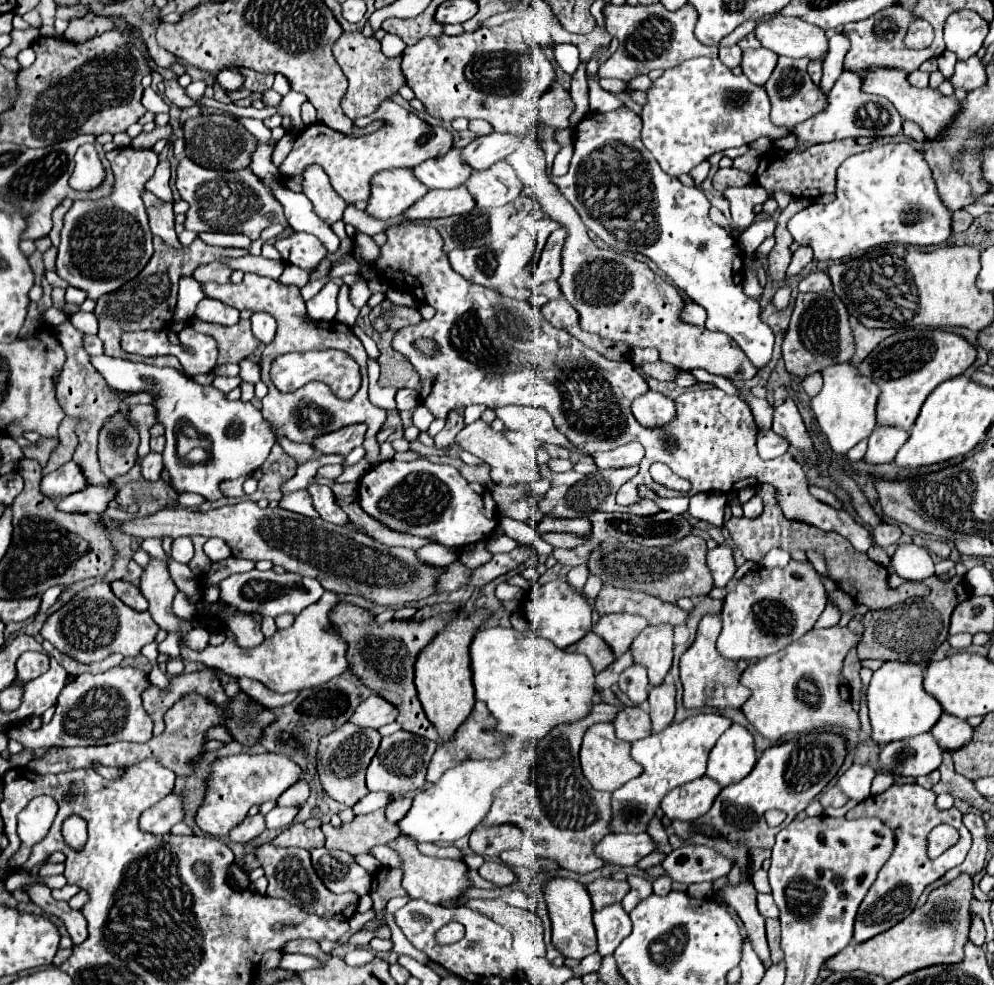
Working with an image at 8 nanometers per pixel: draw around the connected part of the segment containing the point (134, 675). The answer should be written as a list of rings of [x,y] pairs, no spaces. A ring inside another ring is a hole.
[[[114,666],[106,670],[104,674],[80,674],[60,692],[56,712],[48,724],[44,724],[40,730],[30,730],[20,724],[8,730],[8,738],[18,740],[26,748],[28,754],[38,748],[50,748],[50,746],[98,746],[98,744],[110,744],[110,742],[120,742],[120,740],[148,742],[152,738],[152,720],[142,708],[142,692],[146,688],[150,688],[148,672],[140,668]]]

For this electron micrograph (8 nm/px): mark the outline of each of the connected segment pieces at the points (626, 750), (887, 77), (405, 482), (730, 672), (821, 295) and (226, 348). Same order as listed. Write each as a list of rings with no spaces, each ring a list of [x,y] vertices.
[[[608,722],[596,724],[584,734],[584,742],[582,742],[582,750],[580,750],[580,762],[582,762],[584,776],[590,780],[590,784],[596,790],[614,792],[616,788],[624,786],[628,780],[642,774],[642,766],[638,762],[634,762],[630,756],[630,744],[618,740],[614,726]]]
[[[872,66],[868,70],[862,70],[858,72],[858,76],[862,78],[862,92],[868,92],[868,94],[878,94],[878,96],[884,96],[888,98],[896,110],[900,112],[902,118],[906,120],[912,120],[916,122],[924,134],[928,138],[934,138],[938,134],[940,128],[946,128],[952,120],[952,116],[958,112],[958,100],[956,96],[944,96],[932,88],[914,88],[910,86],[910,82],[906,80],[906,72],[904,70],[894,70],[894,68],[880,68],[880,66]]]
[[[418,458],[412,462],[400,462],[400,460],[382,462],[378,468],[368,470],[360,478],[358,494],[364,512],[372,514],[372,518],[380,518],[380,522],[392,526],[392,530],[404,530],[406,534],[432,538],[432,542],[440,542],[448,548],[464,548],[468,544],[486,540],[490,534],[494,534],[498,526],[498,508],[488,488],[468,482],[452,466],[432,464],[426,458]]]
[[[706,614],[698,624],[694,644],[680,658],[680,678],[684,686],[686,708],[740,708],[748,698],[750,690],[740,684],[740,674],[748,666],[748,660],[728,660],[716,650],[716,638],[722,630],[720,614]]]
[[[816,292],[816,294],[798,294],[790,328],[782,342],[782,356],[788,374],[804,380],[806,376],[824,370],[824,366],[848,362],[854,356],[854,336],[848,324],[848,312],[842,300],[832,292]]]
[[[192,318],[192,326],[196,332],[206,332],[218,342],[218,364],[238,364],[260,344],[250,330],[250,320],[240,320],[234,326],[222,326]]]

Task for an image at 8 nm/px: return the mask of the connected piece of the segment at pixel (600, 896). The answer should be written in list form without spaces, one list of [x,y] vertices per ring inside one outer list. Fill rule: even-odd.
[[[598,878],[594,882],[590,882],[588,886],[588,894],[592,898],[592,904],[596,910],[612,904],[612,902],[622,902],[622,898],[628,894],[630,886],[628,882],[616,882],[612,878]]]

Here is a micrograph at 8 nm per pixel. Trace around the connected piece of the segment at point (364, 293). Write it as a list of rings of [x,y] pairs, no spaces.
[[[358,280],[354,286],[350,286],[350,300],[356,308],[362,308],[370,296],[372,296],[372,292],[370,292],[366,280]]]

